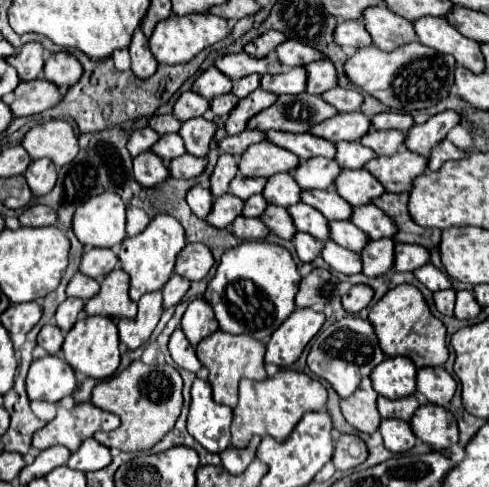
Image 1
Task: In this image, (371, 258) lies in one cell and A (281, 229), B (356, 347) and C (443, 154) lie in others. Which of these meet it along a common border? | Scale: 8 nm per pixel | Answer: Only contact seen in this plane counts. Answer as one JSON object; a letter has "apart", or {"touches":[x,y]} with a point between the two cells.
{"A":"apart","B":"apart","C":"apart"}

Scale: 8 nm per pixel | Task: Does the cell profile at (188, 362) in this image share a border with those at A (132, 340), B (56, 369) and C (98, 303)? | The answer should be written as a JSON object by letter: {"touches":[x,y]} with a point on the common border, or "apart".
{"A":"apart","B":"apart","C":"apart"}

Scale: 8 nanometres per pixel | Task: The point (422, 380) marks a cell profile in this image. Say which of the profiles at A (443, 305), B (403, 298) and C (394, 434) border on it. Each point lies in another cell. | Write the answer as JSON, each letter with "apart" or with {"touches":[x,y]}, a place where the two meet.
{"A":"apart","B":{"touches":[430,366]},"C":"apart"}

